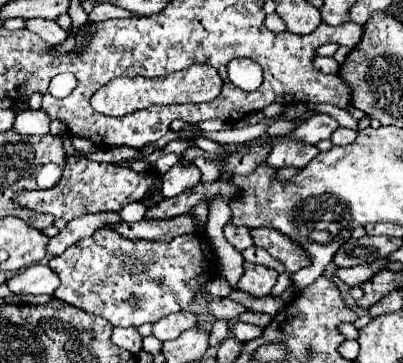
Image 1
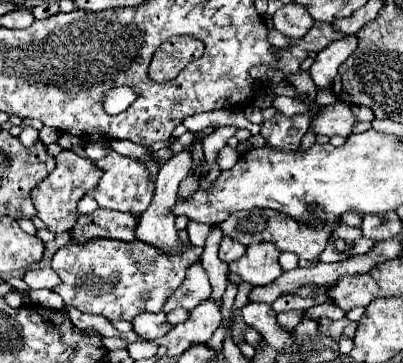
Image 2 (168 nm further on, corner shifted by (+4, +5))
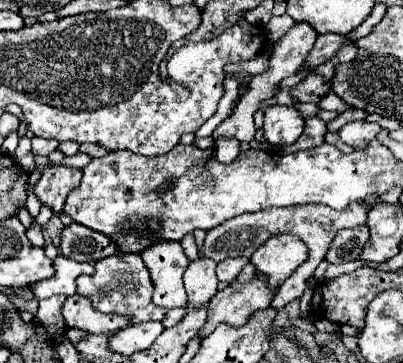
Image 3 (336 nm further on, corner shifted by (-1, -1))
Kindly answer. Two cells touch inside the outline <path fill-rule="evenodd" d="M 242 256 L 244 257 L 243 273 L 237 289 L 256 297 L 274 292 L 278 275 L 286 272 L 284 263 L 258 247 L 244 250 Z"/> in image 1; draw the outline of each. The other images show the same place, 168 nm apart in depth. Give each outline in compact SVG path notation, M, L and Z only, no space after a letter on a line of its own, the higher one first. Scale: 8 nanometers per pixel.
M251 247L244 250L244 252L242 252L242 256L244 259L252 262L253 264L268 266L269 268L276 270L276 272L279 274L286 272L284 263L282 261L274 259L271 257L269 252L259 249L258 247Z
M244 259L243 273L237 289L247 292L247 294L256 295L256 297L266 296L276 290L278 275L276 270L268 266L253 264Z

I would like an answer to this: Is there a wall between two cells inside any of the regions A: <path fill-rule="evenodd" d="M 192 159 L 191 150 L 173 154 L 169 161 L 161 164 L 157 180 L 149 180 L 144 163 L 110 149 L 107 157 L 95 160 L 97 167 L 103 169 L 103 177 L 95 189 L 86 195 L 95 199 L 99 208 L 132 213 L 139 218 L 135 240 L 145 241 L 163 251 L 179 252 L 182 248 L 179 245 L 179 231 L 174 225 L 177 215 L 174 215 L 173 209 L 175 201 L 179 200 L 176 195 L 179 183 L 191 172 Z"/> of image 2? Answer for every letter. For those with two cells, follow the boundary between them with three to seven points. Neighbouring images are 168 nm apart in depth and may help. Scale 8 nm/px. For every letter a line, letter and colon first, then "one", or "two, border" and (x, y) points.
A: two, border (155, 180), (152, 198), (139, 218)

